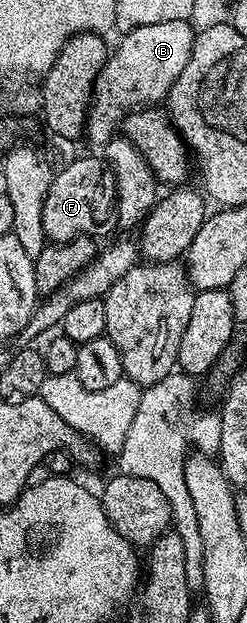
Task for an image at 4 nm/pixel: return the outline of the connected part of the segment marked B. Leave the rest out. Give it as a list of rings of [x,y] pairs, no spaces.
[[[163,21],[150,23],[146,27],[132,29],[123,34],[120,42],[109,52],[108,62],[102,67],[95,87],[92,88],[92,104],[88,107],[87,140],[92,140],[96,147],[103,147],[109,139],[123,126],[127,114],[145,107],[155,106],[167,98],[170,87],[174,87],[174,79],[182,75],[182,67],[190,59],[190,51],[196,42],[196,33],[188,21]]]

